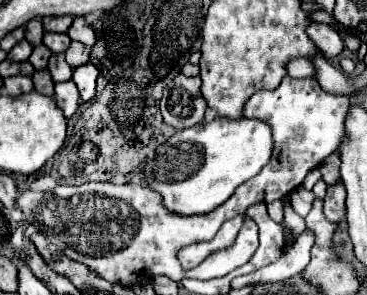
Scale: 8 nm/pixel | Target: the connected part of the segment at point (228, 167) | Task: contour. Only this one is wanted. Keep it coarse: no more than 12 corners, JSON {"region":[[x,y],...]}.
{"region":[[265,122],[177,130],[143,168],[169,212],[221,206],[271,158]]}

